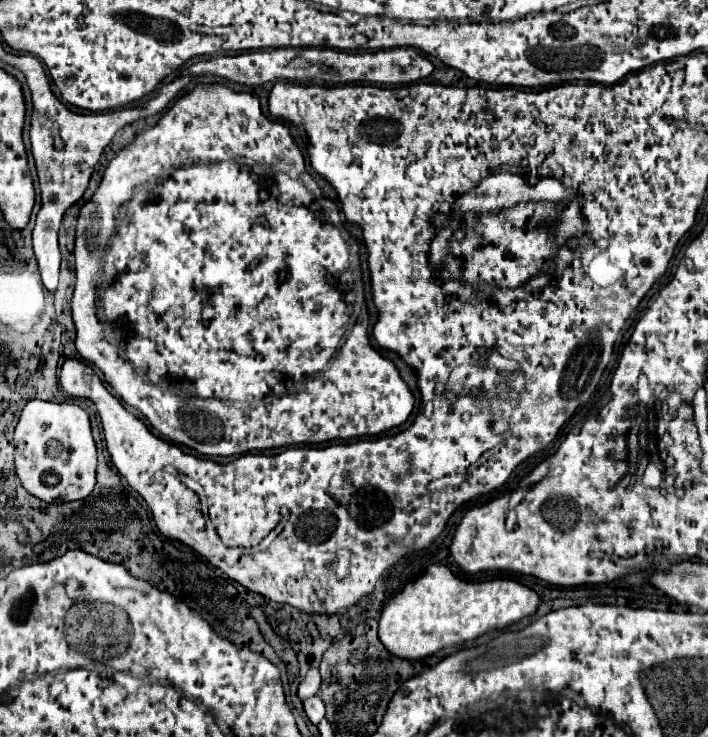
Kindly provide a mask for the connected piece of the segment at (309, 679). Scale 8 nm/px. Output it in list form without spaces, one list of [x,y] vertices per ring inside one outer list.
[[[311,668],[311,670],[305,674],[305,678],[301,680],[301,684],[299,684],[299,698],[305,700],[305,698],[309,698],[309,696],[315,696],[317,690],[319,690],[319,686],[321,686],[319,670],[317,670],[317,668]]]

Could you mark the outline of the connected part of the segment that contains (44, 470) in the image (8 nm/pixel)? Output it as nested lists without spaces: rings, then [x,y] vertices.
[[[29,400],[15,428],[15,466],[23,488],[45,502],[73,502],[95,488],[97,448],[89,414],[75,404]]]

